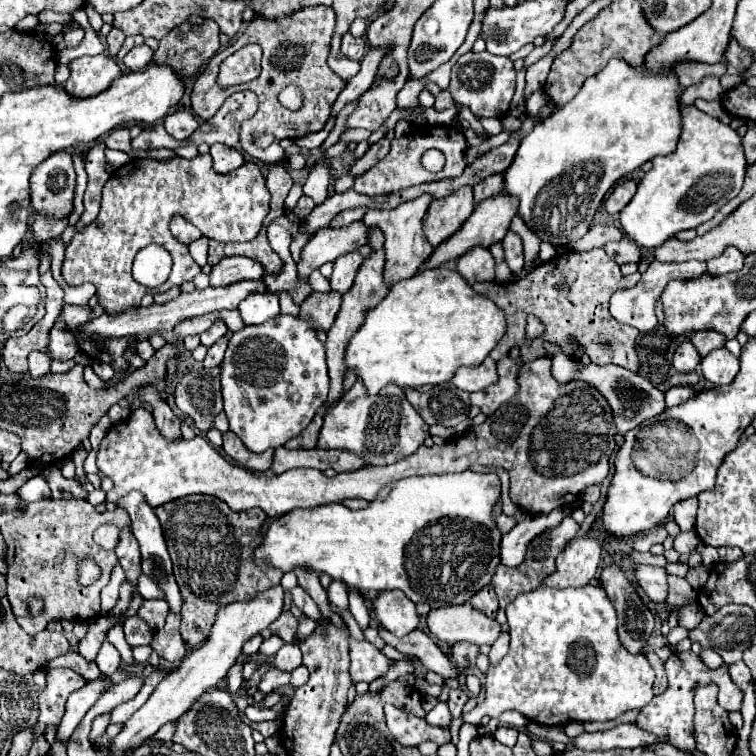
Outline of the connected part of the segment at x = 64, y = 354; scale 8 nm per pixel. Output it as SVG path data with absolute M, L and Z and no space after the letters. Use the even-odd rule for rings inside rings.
M56 323L50 331L50 337L48 337L48 349L46 349L46 355L50 359L58 359L58 361L70 361L74 359L74 355L78 353L76 345L72 343L72 333L62 327L60 323Z

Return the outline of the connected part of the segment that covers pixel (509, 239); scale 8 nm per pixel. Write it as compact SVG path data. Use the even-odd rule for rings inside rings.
M508 233L502 241L504 247L504 261L508 263L514 275L522 273L524 269L524 253L522 253L522 239L516 233Z

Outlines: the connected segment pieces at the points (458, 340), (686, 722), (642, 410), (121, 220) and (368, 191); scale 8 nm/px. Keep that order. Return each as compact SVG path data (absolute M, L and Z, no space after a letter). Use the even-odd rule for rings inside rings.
M444 267L428 269L410 279L394 283L388 295L378 305L368 309L360 329L348 341L344 363L348 371L354 371L356 377L362 379L370 395L376 395L388 383L396 383L402 389L418 389L422 385L446 383L462 365L480 365L502 335L504 315L490 299L474 293L474 289L460 277L458 271Z
M692 651L672 653L664 665L666 665L666 675L668 675L668 689L664 693L656 695L638 713L638 719L634 721L634 725L640 727L642 731L654 735L654 737L666 737L668 743L674 745L682 753L694 753L696 751L696 743L694 743L694 691L696 691L696 687L698 685L708 685L708 683L718 685L718 689L720 689L718 701L728 713L740 710L742 691L730 679L730 673L728 673L726 665L722 665L718 669L710 669L710 667L704 665L700 655L696 655Z
M544 343L544 351L546 351L546 357L552 361L552 377L558 383L564 385L564 383L570 383L570 381L584 381L584 383L596 387L604 395L604 399L612 407L614 423L616 423L616 429L618 429L620 435L634 429L642 421L656 417L660 411L666 409L664 393L660 389L656 389L648 379L640 377L634 371L628 371L628 369L618 367L618 365L596 365L596 363L584 365L582 361L576 361L572 355L566 355L554 343Z
M196 155L194 159L174 157L168 161L134 159L116 169L106 181L98 217L88 227L80 229L66 247L62 277L68 285L92 283L96 287L98 305L104 307L108 315L124 313L138 307L144 295L164 293L174 285L180 287L188 281L188 269L196 269L188 245L176 241L168 229L172 215L182 215L196 225L202 235L220 243L244 243L252 241L262 229L262 221L268 215L268 203L270 193L266 189L266 179L254 161L244 163L232 173L220 175L212 169L210 155ZM150 243L166 247L174 261L168 281L154 289L132 279L132 261L136 253Z
M426 125L424 129L410 131L408 135L400 137L400 139L394 139L392 147L390 147L390 153L380 163L376 163L372 169L368 169L366 173L358 175L354 179L352 189L356 193L378 197L378 195L398 193L402 189L408 189L412 185L420 185L420 183L426 183L426 181L440 181L440 179L448 179L448 177L458 177L466 169L466 161L464 161L466 149L468 149L468 143L466 143L466 137L464 137L464 133L460 129L456 129L452 125L448 125L448 127L446 125ZM432 147L440 149L446 155L446 165L444 165L444 169L440 173L428 173L420 165L420 155L426 149L432 149Z

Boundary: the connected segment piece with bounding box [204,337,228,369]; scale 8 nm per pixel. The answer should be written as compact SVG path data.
M222 337L220 341L216 341L216 345L212 345L212 349L208 349L208 355L204 359L204 369L212 369L212 367L220 365L222 359L224 359L226 347L228 347L228 339L226 337Z

